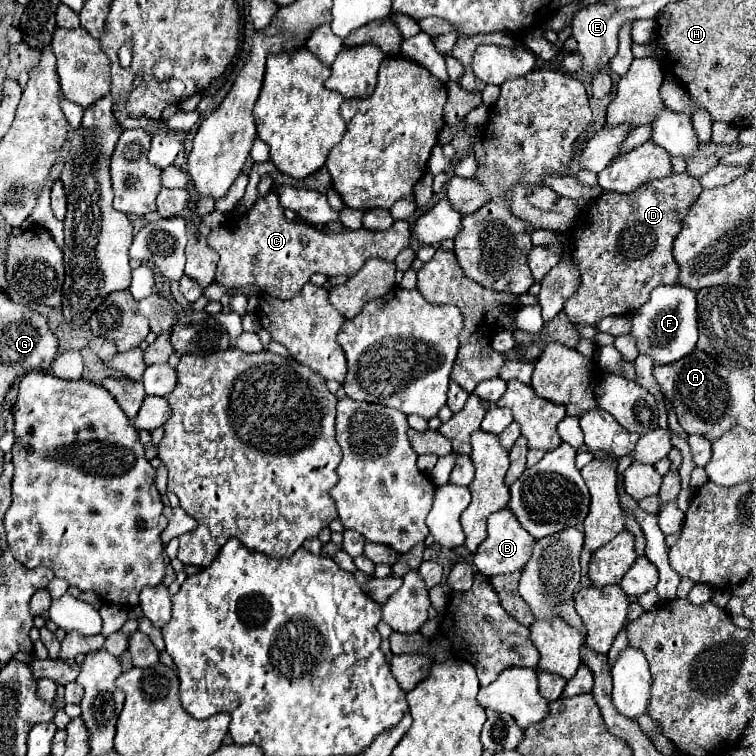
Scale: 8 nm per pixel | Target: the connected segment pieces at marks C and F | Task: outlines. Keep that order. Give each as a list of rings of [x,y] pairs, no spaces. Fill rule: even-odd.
[[[270,191],[242,217],[212,231],[208,235],[208,245],[220,255],[216,269],[218,283],[230,289],[256,285],[272,297],[292,299],[310,281],[312,273],[352,277],[370,257],[394,261],[400,249],[410,245],[410,239],[412,233],[406,221],[394,221],[386,231],[370,231],[360,227],[356,231],[342,233],[324,233],[304,221],[286,221],[278,193]]]
[[[660,285],[650,293],[650,299],[630,315],[632,331],[640,353],[648,353],[656,365],[668,365],[692,353],[698,341],[696,291],[684,285]]]

